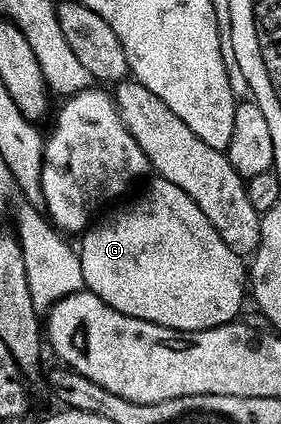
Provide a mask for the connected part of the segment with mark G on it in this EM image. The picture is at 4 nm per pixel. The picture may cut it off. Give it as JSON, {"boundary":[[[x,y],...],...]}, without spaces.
{"boundary":[[[157,176],[151,178],[151,182],[143,188],[142,195],[135,202],[130,202],[127,206],[112,211],[107,218],[99,217],[97,219],[97,222],[99,221],[98,226],[96,222],[81,235],[82,246],[77,247],[77,252],[85,289],[91,290],[96,296],[100,296],[100,300],[104,300],[104,304],[116,308],[116,312],[124,312],[133,318],[155,322],[173,330],[207,330],[208,328],[222,326],[226,322],[235,321],[241,315],[238,313],[242,310],[242,297],[245,294],[247,297],[248,294],[248,270],[243,259],[232,248],[228,248],[228,244],[224,244],[220,232],[216,232],[216,228],[212,228],[208,216],[204,216],[204,212],[200,212],[196,200],[192,200],[192,196],[188,196],[188,192],[184,192],[184,188],[176,188],[176,184],[172,184],[172,180],[167,178]]]}

